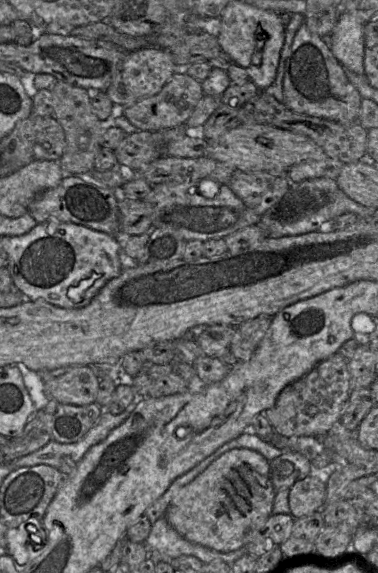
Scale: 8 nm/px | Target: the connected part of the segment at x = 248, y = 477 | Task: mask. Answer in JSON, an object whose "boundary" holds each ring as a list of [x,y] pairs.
{"boundary":[[[232,449],[181,487],[171,500],[164,517],[190,542],[219,552],[232,552],[246,546],[265,525],[272,515],[275,496],[270,461],[250,449]]]}

